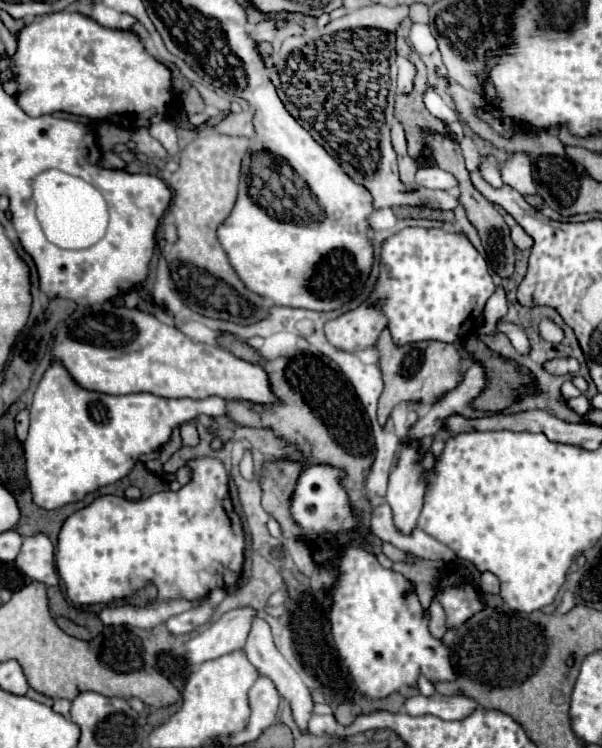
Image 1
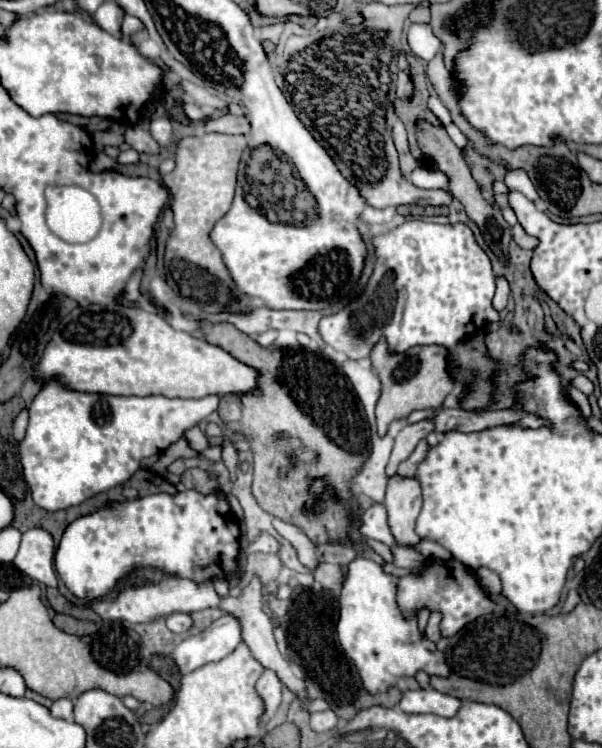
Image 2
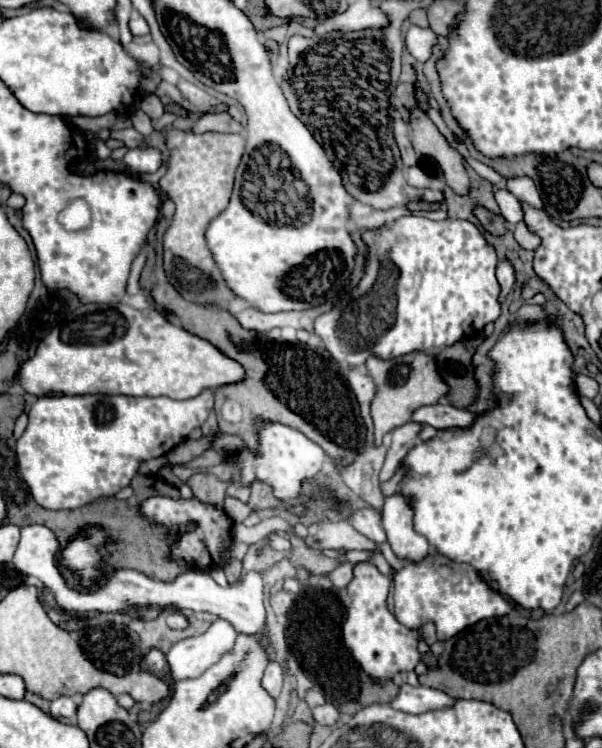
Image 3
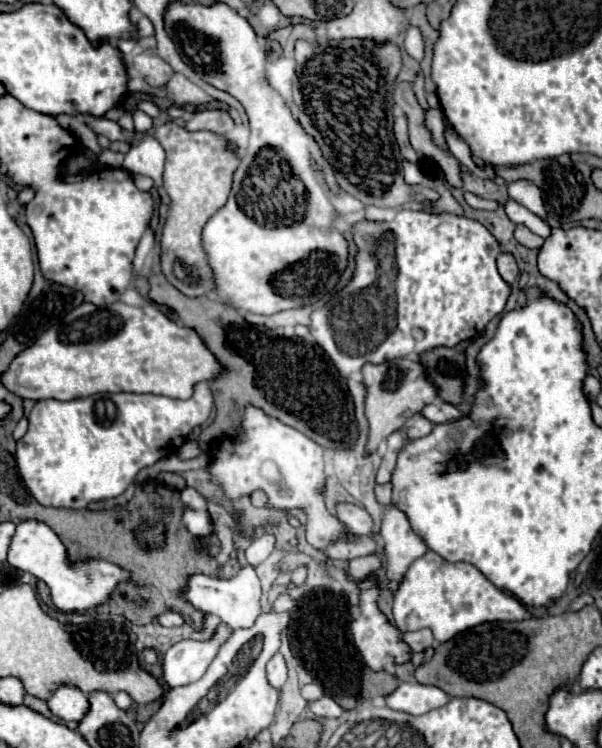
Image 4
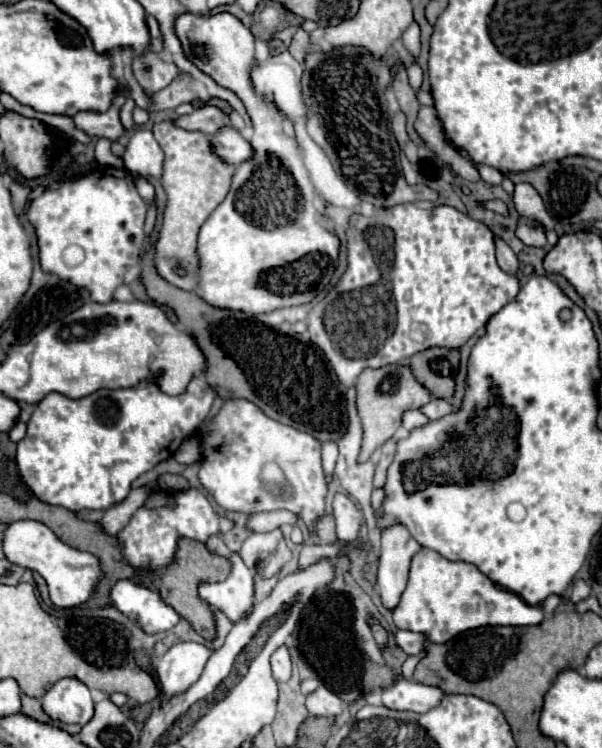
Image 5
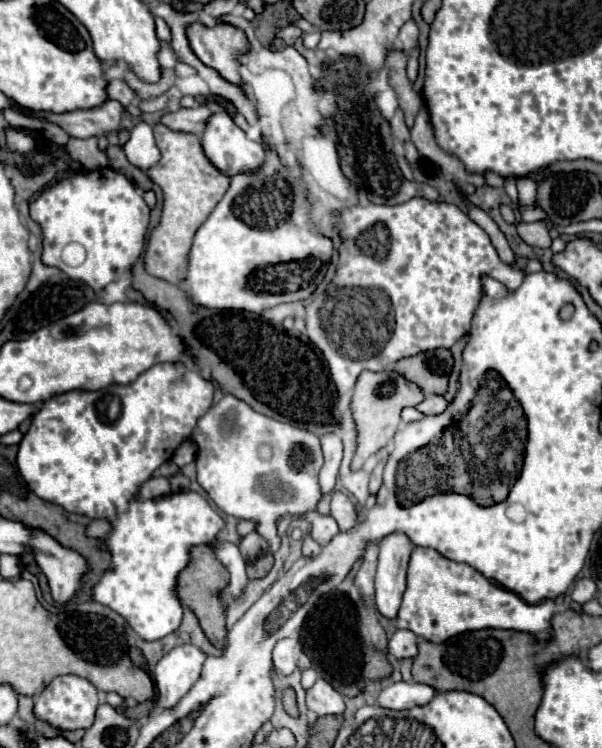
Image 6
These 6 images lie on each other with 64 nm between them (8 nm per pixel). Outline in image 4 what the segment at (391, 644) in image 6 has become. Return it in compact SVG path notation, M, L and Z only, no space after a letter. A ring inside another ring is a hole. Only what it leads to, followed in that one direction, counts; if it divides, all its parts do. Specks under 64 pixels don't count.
M428 628L416 630L416 632L404 632L402 638L408 644L410 652L422 652L422 650L434 646L434 636L432 636L432 632Z

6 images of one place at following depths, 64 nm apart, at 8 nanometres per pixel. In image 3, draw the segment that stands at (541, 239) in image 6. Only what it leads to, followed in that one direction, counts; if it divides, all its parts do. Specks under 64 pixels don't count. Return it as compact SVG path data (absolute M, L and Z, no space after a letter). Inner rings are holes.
M520 222L520 224L514 226L514 238L516 238L516 242L518 242L522 248L526 248L526 250L536 250L536 248L540 246L540 236L532 234L532 232L528 230L528 226L524 226L524 222Z

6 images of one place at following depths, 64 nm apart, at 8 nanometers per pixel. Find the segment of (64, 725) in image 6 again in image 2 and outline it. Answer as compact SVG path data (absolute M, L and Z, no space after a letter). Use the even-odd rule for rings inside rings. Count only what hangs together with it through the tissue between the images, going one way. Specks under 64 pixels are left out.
M60 698L60 700L54 700L54 704L50 706L50 714L56 716L56 718L70 720L72 718L72 708L74 708L74 702L72 700Z

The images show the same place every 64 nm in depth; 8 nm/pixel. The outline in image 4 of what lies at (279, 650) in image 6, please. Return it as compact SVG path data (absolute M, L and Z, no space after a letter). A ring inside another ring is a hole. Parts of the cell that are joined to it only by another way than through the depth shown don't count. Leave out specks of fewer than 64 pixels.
M278 652L268 662L268 680L274 688L280 688L286 682L286 678L288 678L288 666L284 656Z

